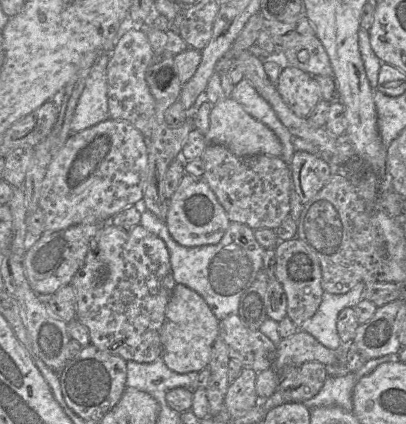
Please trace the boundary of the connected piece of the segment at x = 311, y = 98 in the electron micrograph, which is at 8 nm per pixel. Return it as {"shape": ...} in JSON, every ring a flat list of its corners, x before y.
{"shape":[[285,65,279,75,277,89,288,107,300,118,307,118,322,100,315,78,296,67]]}

